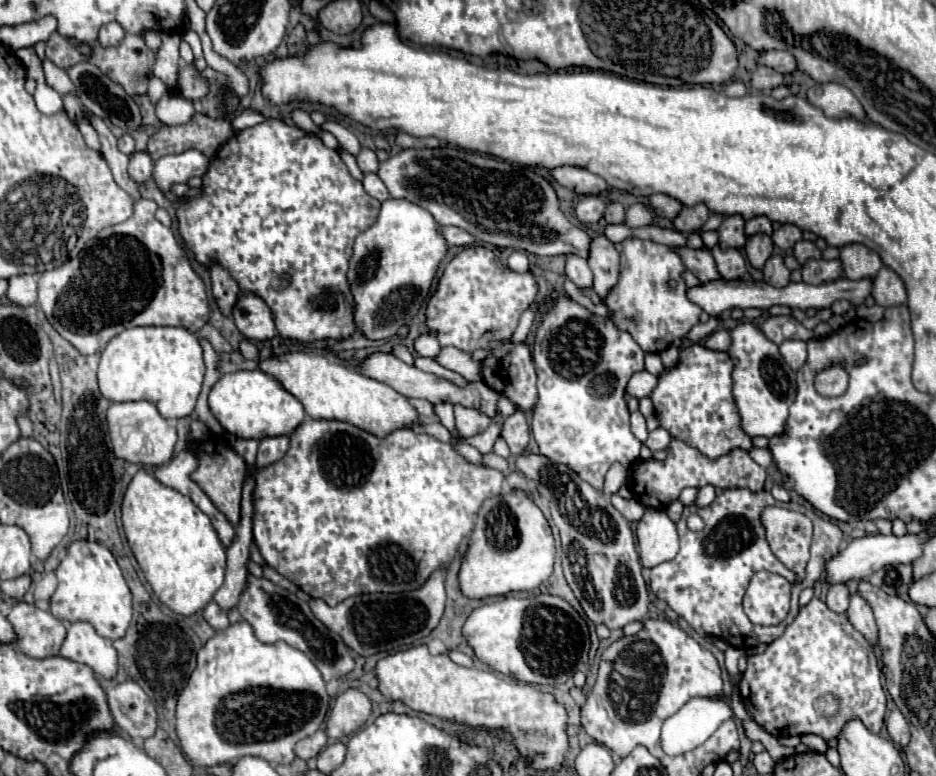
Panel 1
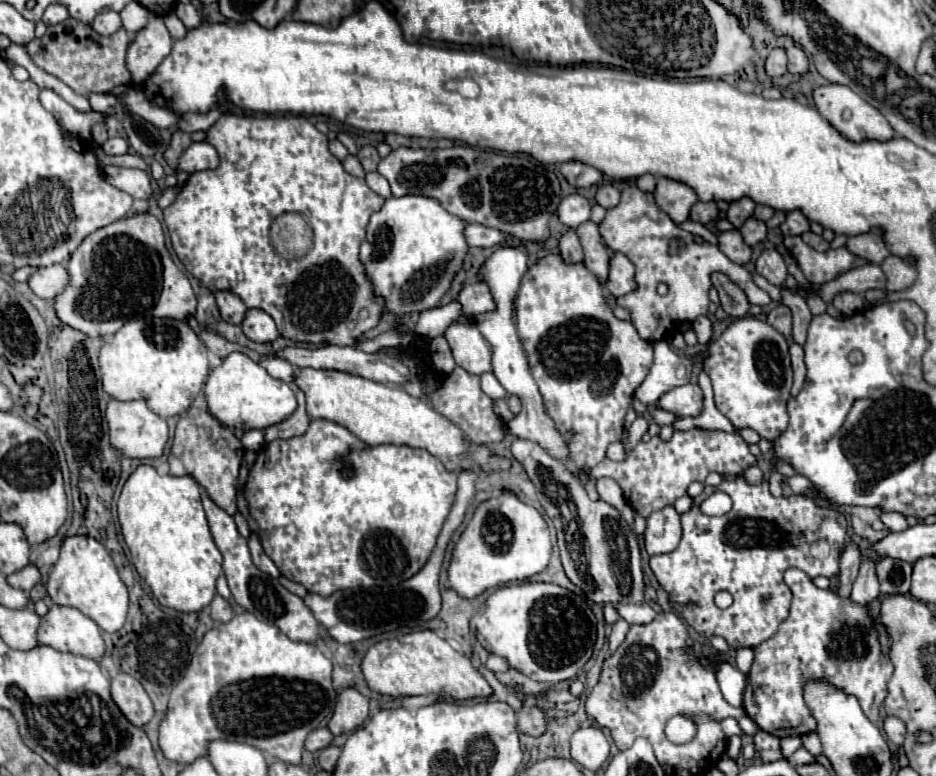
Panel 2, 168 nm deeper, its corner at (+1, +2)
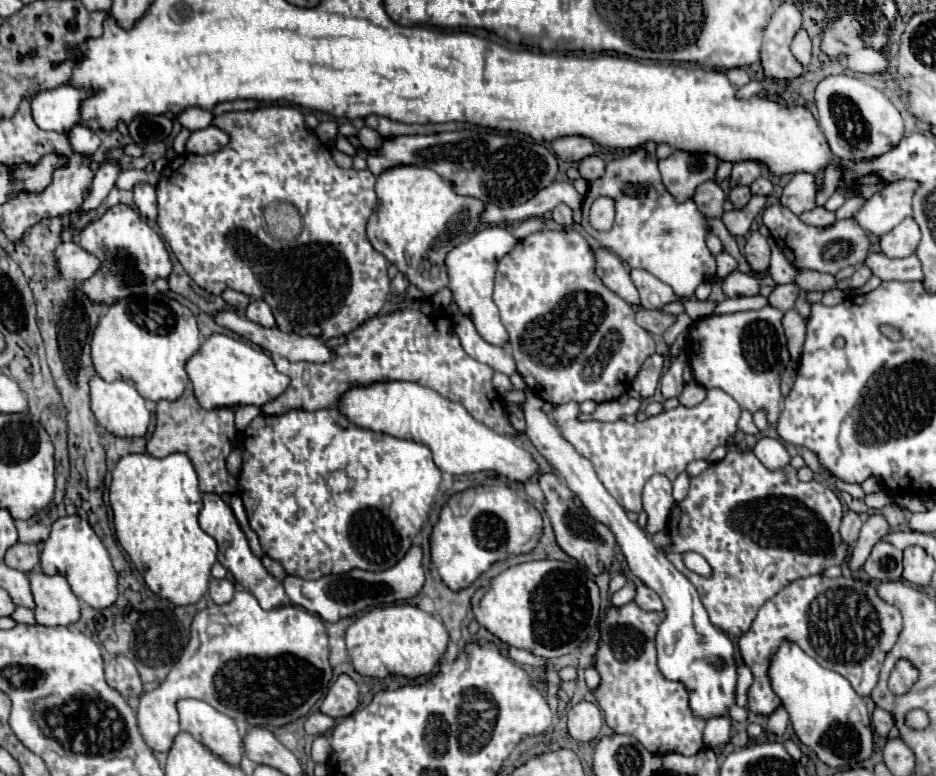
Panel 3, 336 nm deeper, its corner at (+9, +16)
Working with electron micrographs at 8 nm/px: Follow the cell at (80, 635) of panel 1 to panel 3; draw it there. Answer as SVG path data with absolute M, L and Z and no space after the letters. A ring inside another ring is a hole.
M41 570L29 572L31 592L35 598L35 620L43 626L69 626L79 620L79 600L71 592L65 576L47 576Z

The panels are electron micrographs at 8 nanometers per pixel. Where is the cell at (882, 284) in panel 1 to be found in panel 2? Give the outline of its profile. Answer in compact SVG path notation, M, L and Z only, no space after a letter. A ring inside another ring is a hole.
M897 256L885 258L885 262L881 264L881 270L883 270L885 278L887 278L887 284L885 284L887 294L907 290L917 278L917 270L911 264L907 264L905 260L897 258Z

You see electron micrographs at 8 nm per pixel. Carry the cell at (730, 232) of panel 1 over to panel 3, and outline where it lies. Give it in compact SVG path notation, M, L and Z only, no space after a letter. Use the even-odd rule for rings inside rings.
M741 160L733 166L731 172L731 186L733 184L751 184L755 178L761 176L761 164L755 160Z

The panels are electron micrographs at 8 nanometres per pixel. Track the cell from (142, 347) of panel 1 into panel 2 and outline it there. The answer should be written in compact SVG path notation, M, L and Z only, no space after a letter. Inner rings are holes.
M153 318L153 320L131 320L127 322L109 342L103 344L99 352L99 368L103 376L103 390L115 400L139 400L143 398L147 406L161 418L177 416L185 412L191 402L201 392L205 378L209 374L207 348L199 336L189 328L187 322L171 318Z

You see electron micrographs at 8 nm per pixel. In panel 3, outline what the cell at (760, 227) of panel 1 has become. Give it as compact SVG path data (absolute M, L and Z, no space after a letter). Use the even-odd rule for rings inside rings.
M759 176L749 188L751 188L753 194L761 194L761 196L769 196L769 194L773 192L773 184L771 184L771 180L765 178L765 176Z

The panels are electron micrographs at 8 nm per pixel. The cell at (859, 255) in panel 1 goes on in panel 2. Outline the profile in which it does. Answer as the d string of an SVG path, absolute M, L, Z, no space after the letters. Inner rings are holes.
M871 230L869 234L851 236L851 238L847 238L845 248L853 256L857 256L861 260L867 260L871 264L881 264L889 256L885 244L881 242L881 230Z

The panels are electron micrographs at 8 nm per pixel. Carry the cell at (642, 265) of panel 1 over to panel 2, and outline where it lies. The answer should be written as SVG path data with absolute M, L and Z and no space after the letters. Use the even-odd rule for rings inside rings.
M629 186L621 192L621 202L607 212L605 220L599 224L599 232L603 236L603 242L613 252L625 254L635 264L637 288L627 296L617 298L617 304L631 312L631 324L637 328L643 340L669 340L675 334L679 322L691 322L697 316L707 314L707 290L711 288L711 272L725 272L745 292L749 304L757 304L763 308L771 304L769 294L753 282L753 276L743 266L729 262L725 254L721 254L721 250L709 242L695 244L693 234L679 230L677 224L659 210L653 194L645 194L635 186ZM673 238L681 238L685 242L685 246L677 254L671 254L669 250ZM659 282L669 284L669 292L665 296L657 292Z

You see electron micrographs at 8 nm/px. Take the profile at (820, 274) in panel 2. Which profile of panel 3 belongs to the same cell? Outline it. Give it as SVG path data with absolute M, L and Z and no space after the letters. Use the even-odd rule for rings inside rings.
M781 202L767 206L763 212L763 224L769 228L771 236L775 238L777 246L785 254L785 258L797 268L797 270L817 270L817 272L827 272L827 274L837 274L845 266L859 266L865 262L869 254L869 234L857 224L855 218L845 218L837 220L831 226L817 228L809 226L799 220L787 206Z

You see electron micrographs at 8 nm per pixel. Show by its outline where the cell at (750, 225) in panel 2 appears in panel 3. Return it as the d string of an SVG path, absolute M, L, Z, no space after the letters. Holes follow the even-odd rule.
M733 186L733 188L729 190L729 200L733 202L733 206L735 206L735 208L745 206L745 204L749 202L749 198L751 198L749 186Z

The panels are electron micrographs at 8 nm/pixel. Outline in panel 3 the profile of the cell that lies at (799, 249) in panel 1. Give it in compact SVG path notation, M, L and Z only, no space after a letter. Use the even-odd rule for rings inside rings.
M817 206L817 208L809 210L809 212L803 212L799 218L805 224L813 224L817 228L825 228L825 226L835 222L835 212L829 212L825 206Z

